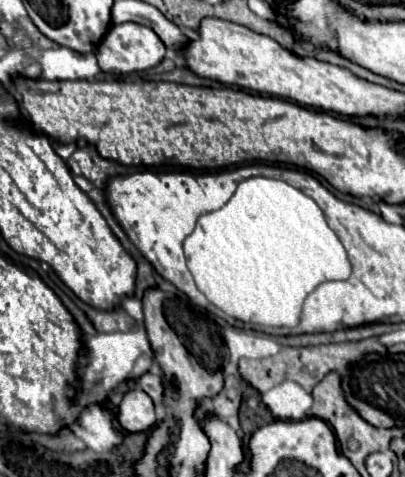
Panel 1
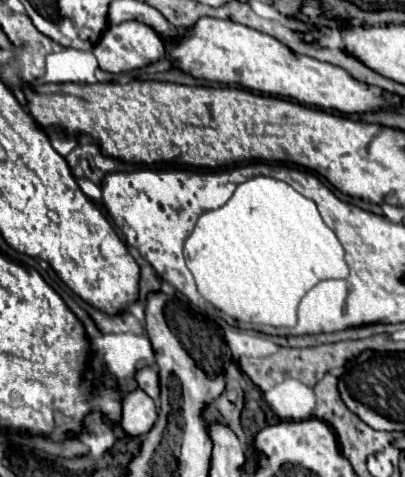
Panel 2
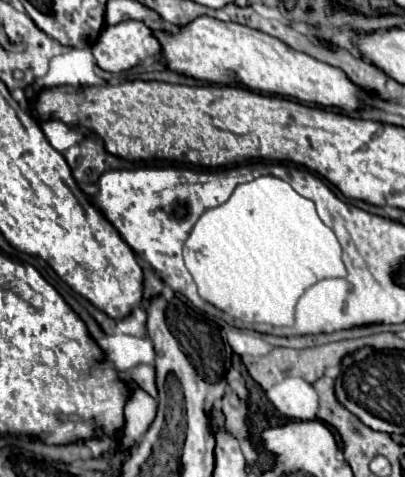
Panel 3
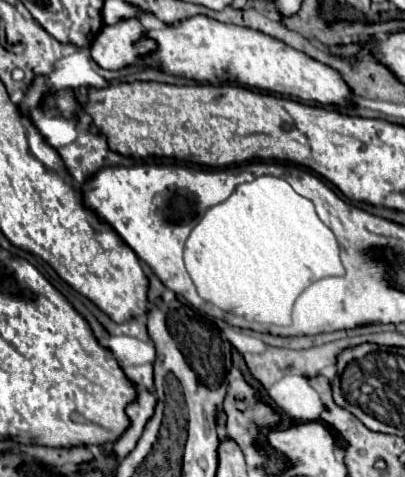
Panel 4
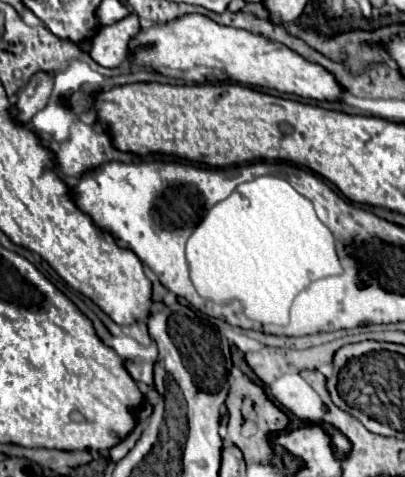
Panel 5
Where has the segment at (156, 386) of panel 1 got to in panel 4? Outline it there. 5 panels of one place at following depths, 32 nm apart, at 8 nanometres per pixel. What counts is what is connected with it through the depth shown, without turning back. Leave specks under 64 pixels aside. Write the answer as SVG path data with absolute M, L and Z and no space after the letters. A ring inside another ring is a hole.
M152 364L128 366L124 372L126 372L126 376L128 376L134 384L140 384L140 386L144 386L148 392L156 394L156 390L154 390L154 370L152 370Z

